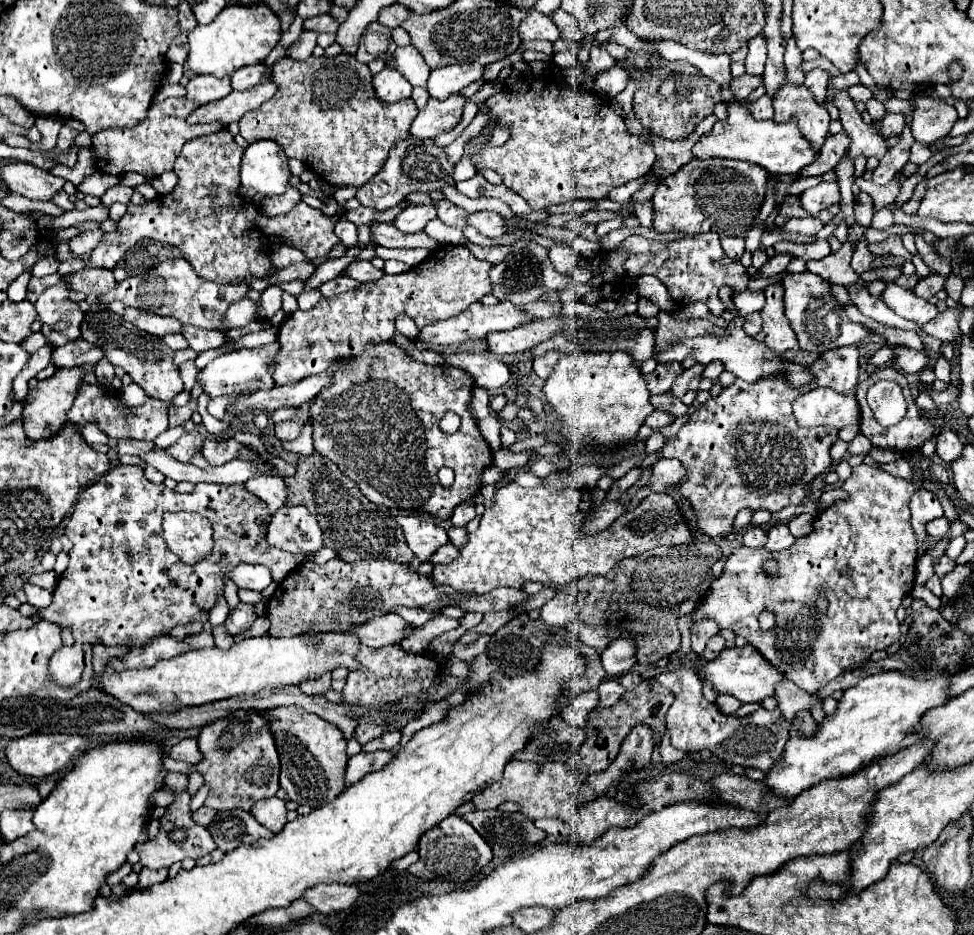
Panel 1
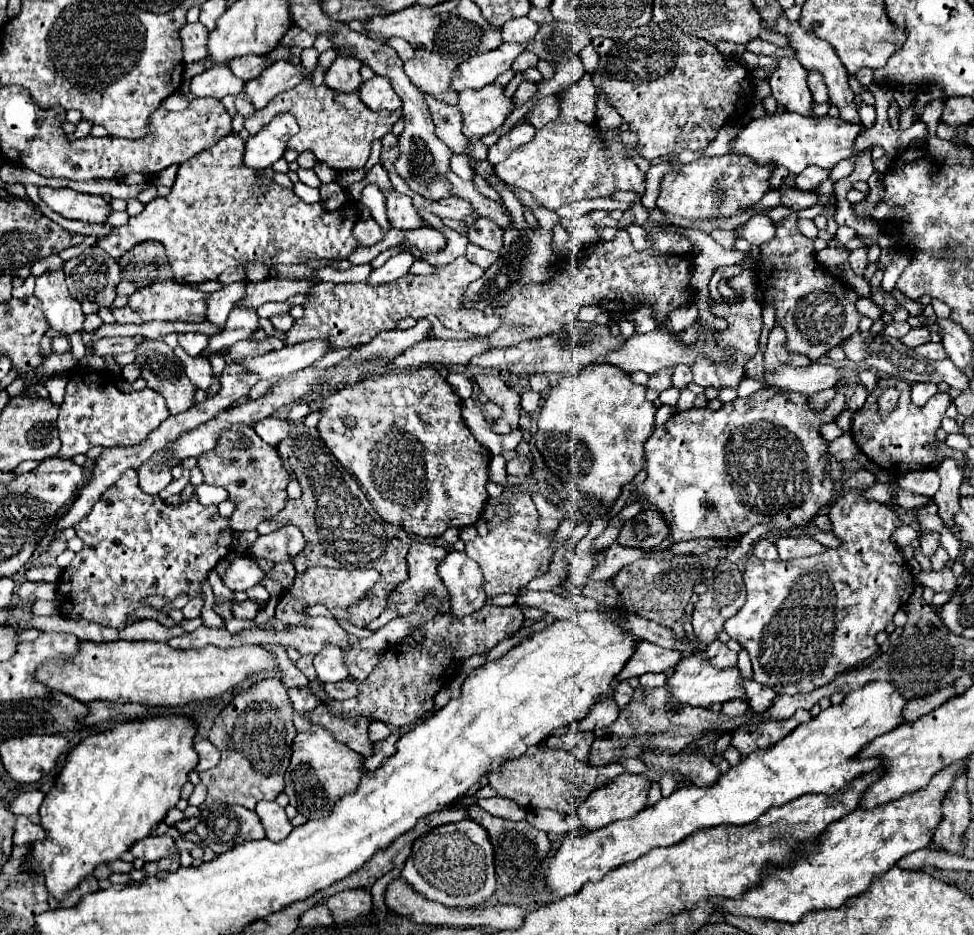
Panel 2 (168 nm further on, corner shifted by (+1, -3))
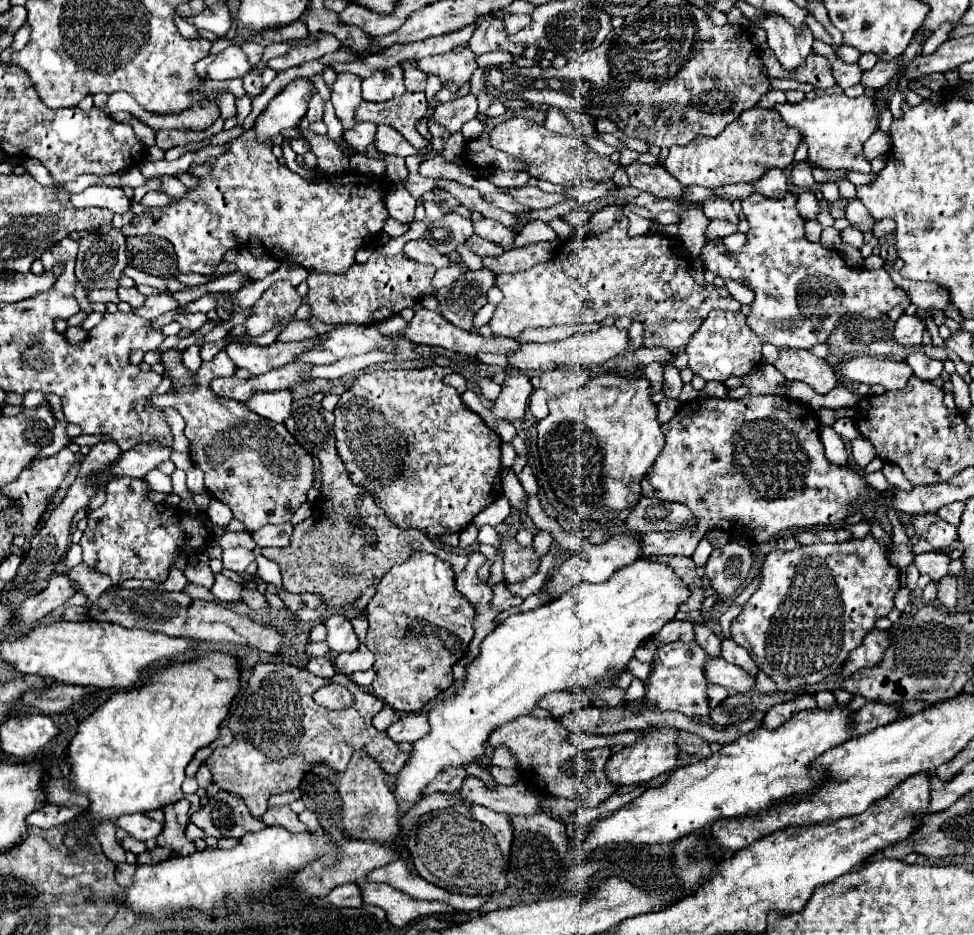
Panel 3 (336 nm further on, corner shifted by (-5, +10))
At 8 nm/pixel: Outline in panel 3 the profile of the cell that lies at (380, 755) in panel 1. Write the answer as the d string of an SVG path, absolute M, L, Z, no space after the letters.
M408 714L408 716L402 716L396 724L392 724L386 732L398 744L416 742L424 734L428 734L428 718L424 714Z

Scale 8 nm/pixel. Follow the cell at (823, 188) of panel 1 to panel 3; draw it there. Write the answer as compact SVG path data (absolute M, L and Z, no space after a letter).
M780 168L768 170L768 174L764 174L764 178L758 178L756 182L752 182L754 192L762 194L764 198L782 198L788 194L788 178Z

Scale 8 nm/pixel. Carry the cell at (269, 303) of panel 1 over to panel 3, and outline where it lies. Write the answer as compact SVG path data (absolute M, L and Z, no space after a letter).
M190 346L184 354L182 354L182 362L184 366L190 370L190 372L196 372L202 364L202 358L200 358L200 348L198 346Z

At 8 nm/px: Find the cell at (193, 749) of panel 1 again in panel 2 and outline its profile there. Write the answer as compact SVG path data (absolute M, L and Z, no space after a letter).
M198 741L198 743L194 743L194 749L196 749L198 757L200 757L200 761L196 765L198 773L214 767L220 761L220 751L210 741Z

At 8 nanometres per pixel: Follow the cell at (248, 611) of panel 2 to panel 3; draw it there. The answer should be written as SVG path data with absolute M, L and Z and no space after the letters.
M214 574L214 586L212 586L212 594L222 600L222 602L236 602L240 600L240 592L242 588L232 582L230 578L222 576L222 574Z

